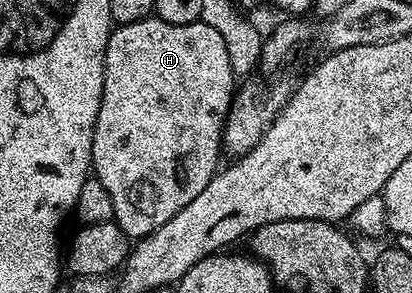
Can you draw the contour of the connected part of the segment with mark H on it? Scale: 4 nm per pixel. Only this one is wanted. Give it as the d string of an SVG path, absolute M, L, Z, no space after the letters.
M156 18L131 22L130 24L118 24L109 33L107 50L105 51L105 77L103 78L103 98L99 102L99 114L95 122L93 131L93 163L91 165L92 175L107 189L107 194L111 194L111 203L115 205L113 220L125 231L130 238L140 238L149 236L167 218L179 214L191 198L197 197L203 186L211 182L211 178L218 171L219 163L217 159L223 156L223 145L221 142L221 131L225 129L225 119L229 113L229 108L233 104L235 95L235 75L232 72L230 59L227 56L222 35L218 30L213 29L205 23L192 24L172 24L163 22Z

